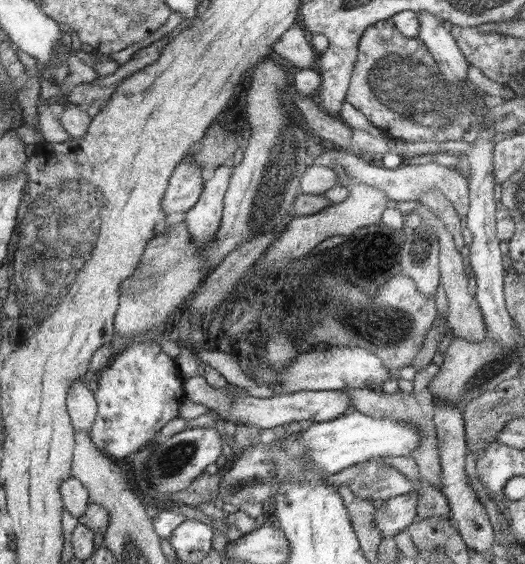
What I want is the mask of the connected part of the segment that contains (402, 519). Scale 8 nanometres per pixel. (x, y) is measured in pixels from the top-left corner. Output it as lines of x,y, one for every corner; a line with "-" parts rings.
407,493
392,499
387,499
383,511
374,509
374,523
384,536
394,537
397,533
405,531
415,520
417,514
418,498
415,494

